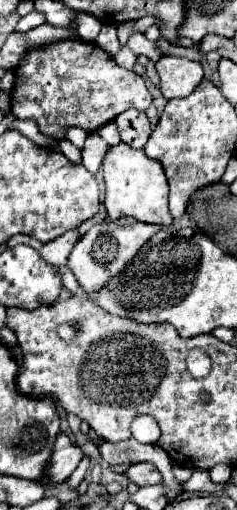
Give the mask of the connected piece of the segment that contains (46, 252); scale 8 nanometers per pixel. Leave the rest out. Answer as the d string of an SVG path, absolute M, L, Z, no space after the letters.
M71 230L71 232L65 232L63 236L55 238L53 242L47 242L47 244L41 244L37 248L37 252L41 254L41 258L45 258L45 262L49 262L51 266L65 266L67 264L67 256L69 252L73 250L75 242L77 242L77 230Z

